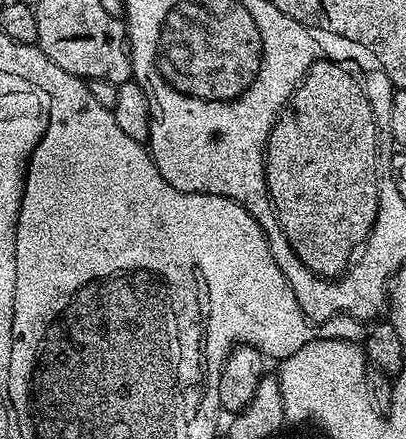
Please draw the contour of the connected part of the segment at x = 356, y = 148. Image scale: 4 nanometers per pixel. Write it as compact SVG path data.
M316 59L310 66L310 70L305 74L304 79L301 80L300 85L293 90L292 97L286 101L282 111L277 114L274 126L268 135L268 144L264 147L266 186L268 187L268 197L272 199L272 209L276 211L276 221L280 224L280 229L286 234L286 242L290 242L294 254L298 254L298 258L302 258L304 265L315 276L323 276L325 278L343 277L353 263L358 249L365 243L368 235L372 232L375 215L378 214L379 184L382 177L380 172L372 176L372 148L377 143L376 112L372 109L372 104L368 101L368 96L364 93L363 86L356 81L355 74L347 72L342 65L335 64L332 60Z

